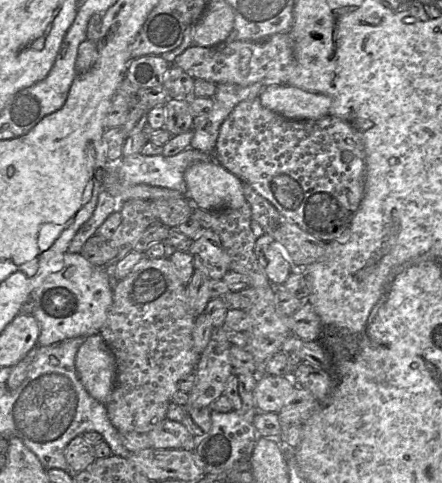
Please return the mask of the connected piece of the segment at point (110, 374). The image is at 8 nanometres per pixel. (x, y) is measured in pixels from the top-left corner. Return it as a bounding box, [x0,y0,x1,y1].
[75,334,116,405]

